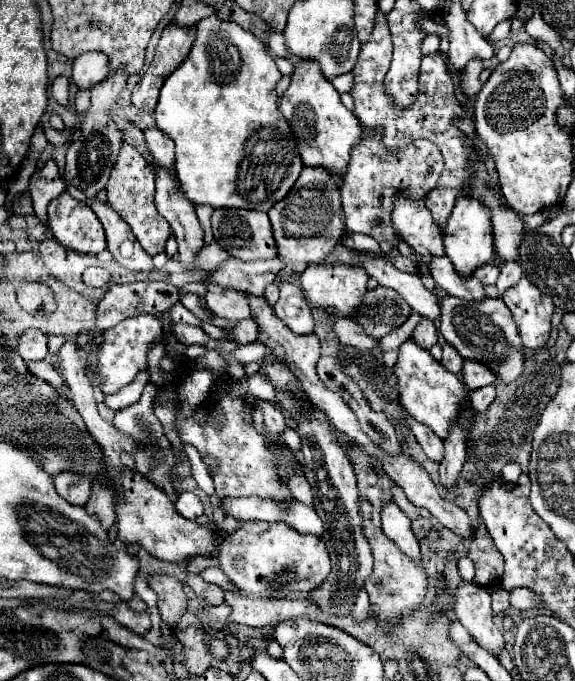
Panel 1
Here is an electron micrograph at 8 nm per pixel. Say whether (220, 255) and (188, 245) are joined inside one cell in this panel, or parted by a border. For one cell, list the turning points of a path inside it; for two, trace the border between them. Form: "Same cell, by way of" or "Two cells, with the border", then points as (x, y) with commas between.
Two cells, with the border (199, 269), (199, 266), (195, 261), (195, 255), (197, 255), (199, 249), (202, 248), (202, 246), (205, 243)

